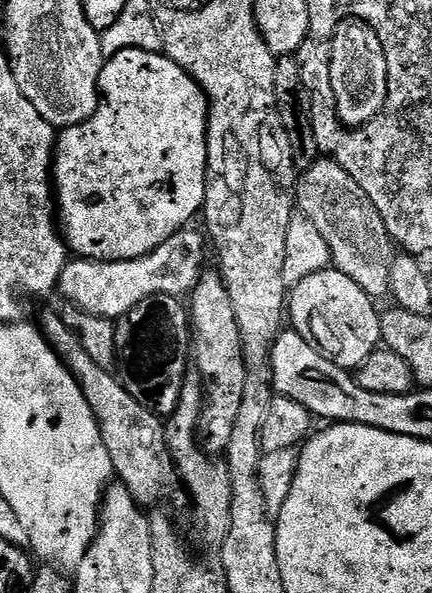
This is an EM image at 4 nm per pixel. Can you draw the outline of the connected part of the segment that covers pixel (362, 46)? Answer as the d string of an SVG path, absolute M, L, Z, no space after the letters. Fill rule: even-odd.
M345 19L339 24L330 41L330 67L335 105L344 126L361 127L381 112L388 93L387 57L372 28L357 19Z

